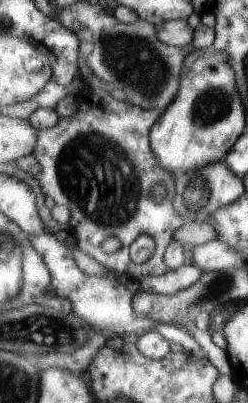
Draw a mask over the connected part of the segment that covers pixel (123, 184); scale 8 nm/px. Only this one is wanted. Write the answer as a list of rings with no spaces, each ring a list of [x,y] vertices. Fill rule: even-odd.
[[[90,87],[91,94],[85,97],[74,90],[81,103],[81,111],[72,118],[65,117],[59,125],[51,129],[40,130],[39,145],[35,156],[42,166],[42,172],[37,176],[43,183],[43,189],[47,196],[52,197],[59,205],[64,205],[72,211],[71,226],[74,228],[74,238],[77,246],[89,255],[98,259],[110,270],[130,276],[140,283],[145,277],[159,277],[171,271],[166,261],[168,244],[173,241],[173,235],[179,227],[185,225],[185,219],[175,209],[177,199],[177,177],[167,171],[153,148],[151,132],[155,123],[162,118],[164,111],[161,109],[145,109],[141,105],[133,105],[128,99],[118,100],[99,87]],[[159,185],[165,185],[169,195],[163,203],[155,201],[155,189]],[[141,235],[151,236],[156,241],[156,252],[151,258],[143,263],[137,264],[131,259],[131,243],[137,241]],[[109,237],[117,237],[122,243],[121,249],[115,253],[103,251],[103,242]]]

